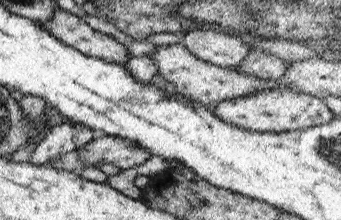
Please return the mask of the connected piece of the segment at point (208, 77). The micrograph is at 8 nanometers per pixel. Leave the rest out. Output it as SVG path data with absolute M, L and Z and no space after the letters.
M183 43L161 45L152 51L151 58L158 66L157 74L161 74L168 82L175 83L177 93L183 94L183 97L195 101L196 104L217 103L233 99L233 97L245 97L249 93L259 93L265 89L285 89L288 87L279 79L257 78L257 76L245 74L241 70L233 70L230 67L218 66L202 60L193 52L189 52Z

